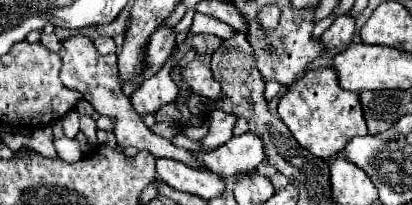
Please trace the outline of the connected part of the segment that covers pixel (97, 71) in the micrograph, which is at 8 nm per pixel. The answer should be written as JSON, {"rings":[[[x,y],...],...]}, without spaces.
{"rings":[[[75,35],[63,41],[61,47],[61,81],[69,87],[79,91],[99,115],[107,115],[113,119],[113,133],[117,139],[119,147],[137,147],[137,149],[149,149],[155,157],[169,157],[177,161],[185,161],[187,165],[193,167],[203,167],[199,161],[195,161],[191,151],[185,151],[181,147],[175,147],[167,139],[151,133],[147,125],[143,123],[141,115],[133,109],[131,101],[123,95],[119,79],[117,79],[117,55],[99,55],[97,49],[93,47],[93,39],[87,35]]]}

